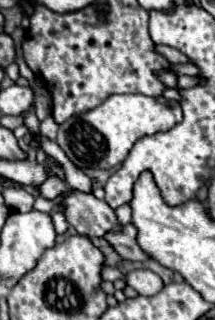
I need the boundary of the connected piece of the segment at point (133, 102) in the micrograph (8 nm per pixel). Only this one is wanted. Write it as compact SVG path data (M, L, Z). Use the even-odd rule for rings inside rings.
M112 94L92 112L84 116L72 116L58 128L58 146L80 170L108 170L124 162L134 142L142 136L164 132L182 120L182 108L176 100L166 100L164 96L144 96L144 94Z

